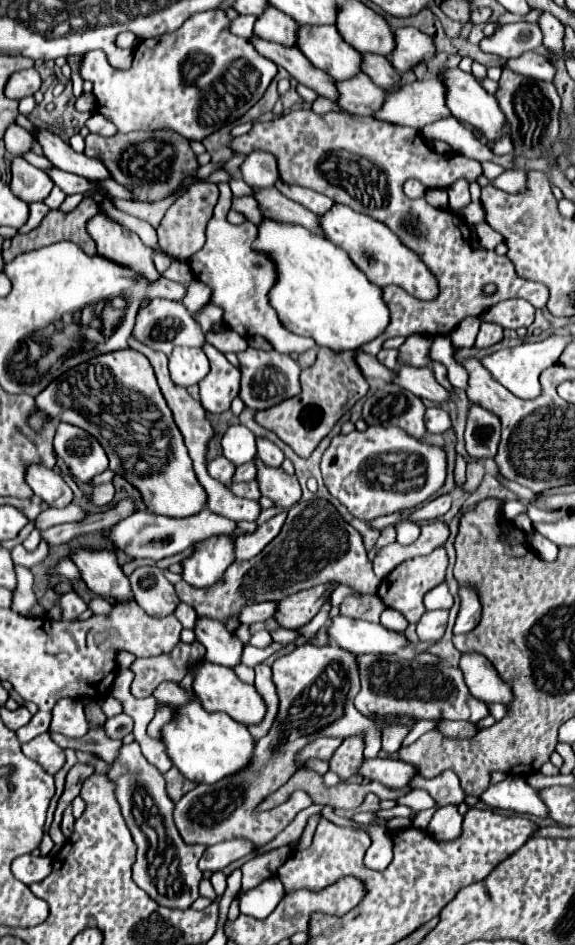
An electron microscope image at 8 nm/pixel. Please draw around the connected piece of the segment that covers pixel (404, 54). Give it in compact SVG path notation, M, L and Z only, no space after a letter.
M399 27L395 33L395 49L387 55L389 63L399 71L407 71L427 59L429 55L435 55L435 45L431 37L421 33L415 27Z

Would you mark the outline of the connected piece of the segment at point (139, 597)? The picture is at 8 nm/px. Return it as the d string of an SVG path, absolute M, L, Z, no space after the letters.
M139 567L131 573L131 593L135 603L151 617L167 617L177 605L179 597L175 587L165 579L159 567Z

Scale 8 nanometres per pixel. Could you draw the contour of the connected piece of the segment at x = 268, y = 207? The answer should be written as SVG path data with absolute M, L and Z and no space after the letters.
M257 187L253 195L259 201L259 209L265 217L269 217L273 221L297 223L297 225L303 225L305 229L321 231L319 223L317 223L317 215L311 213L309 209L305 209L303 205L287 199L279 189L275 189L275 187L259 189Z

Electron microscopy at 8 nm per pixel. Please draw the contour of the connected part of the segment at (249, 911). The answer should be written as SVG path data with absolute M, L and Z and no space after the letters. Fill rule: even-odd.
M271 877L263 881L251 891L239 891L235 899L239 899L240 913L263 920L268 917L279 901L285 897L285 891L281 881L277 877ZM257 905L257 907L255 907ZM263 915L263 917L261 917Z

